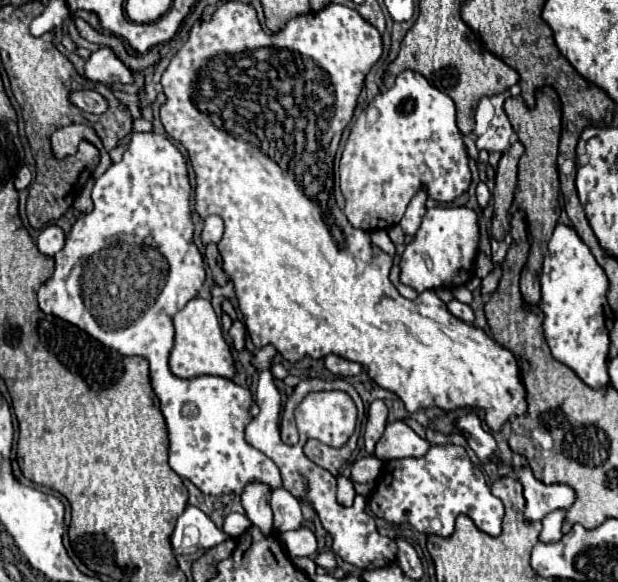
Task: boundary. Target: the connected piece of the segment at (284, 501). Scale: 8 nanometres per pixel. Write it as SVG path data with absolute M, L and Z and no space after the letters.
M278 487L272 491L270 499L272 511L274 511L274 529L276 531L290 531L298 529L302 525L302 511L300 511L300 501L286 491L284 487Z

